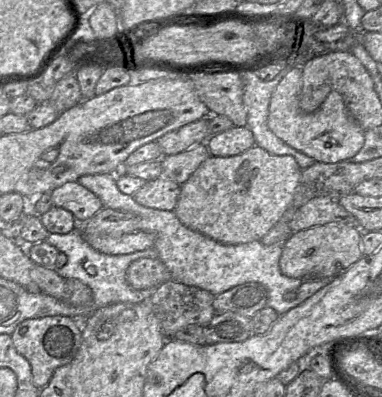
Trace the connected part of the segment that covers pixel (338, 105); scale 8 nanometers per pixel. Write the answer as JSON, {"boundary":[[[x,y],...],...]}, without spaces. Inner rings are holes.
{"boundary":[[[293,66],[273,91],[269,104],[268,127],[286,144],[317,162],[335,163],[349,160],[364,145],[365,131],[351,118],[342,96],[335,91],[313,113],[304,113],[299,107],[302,87],[302,68]]]}

